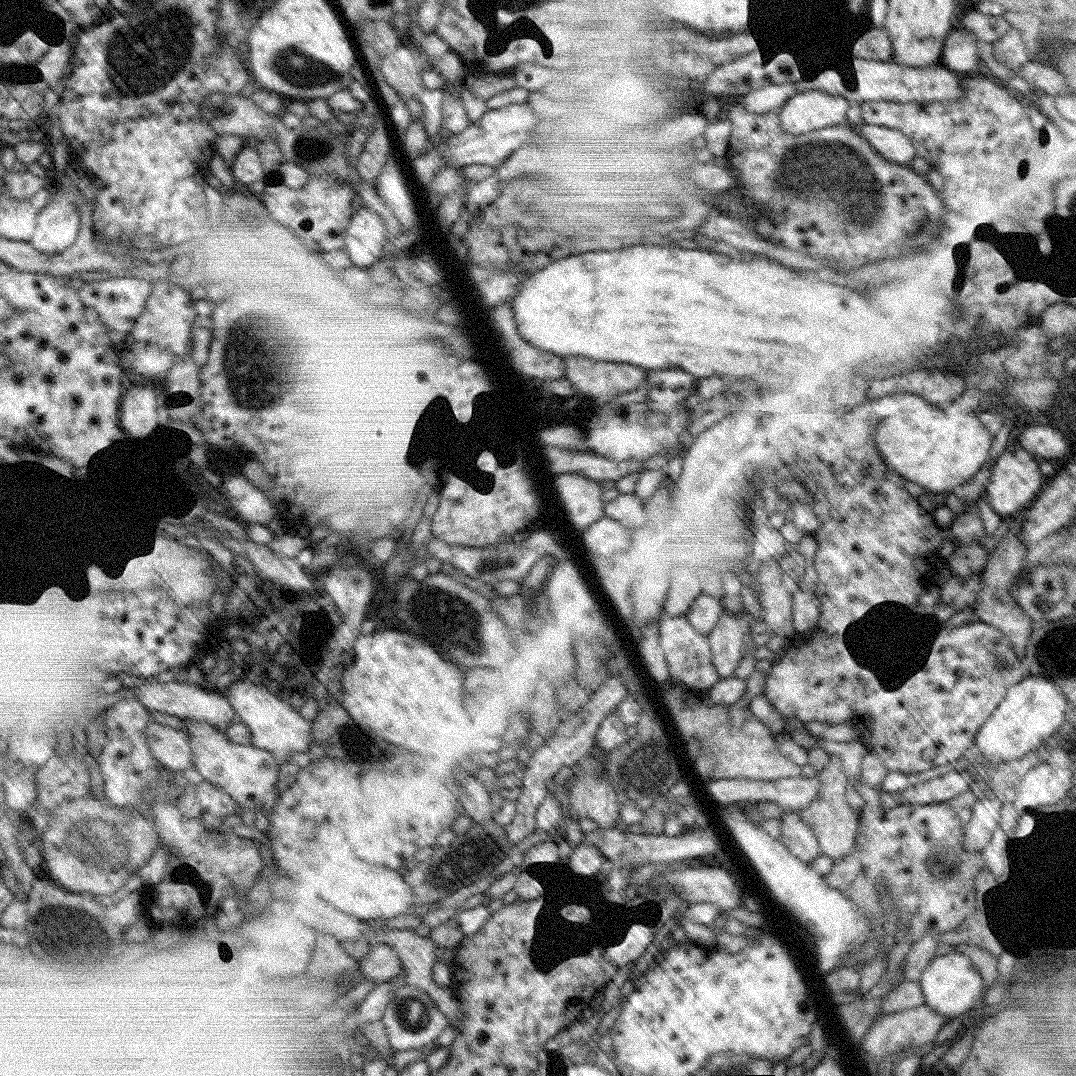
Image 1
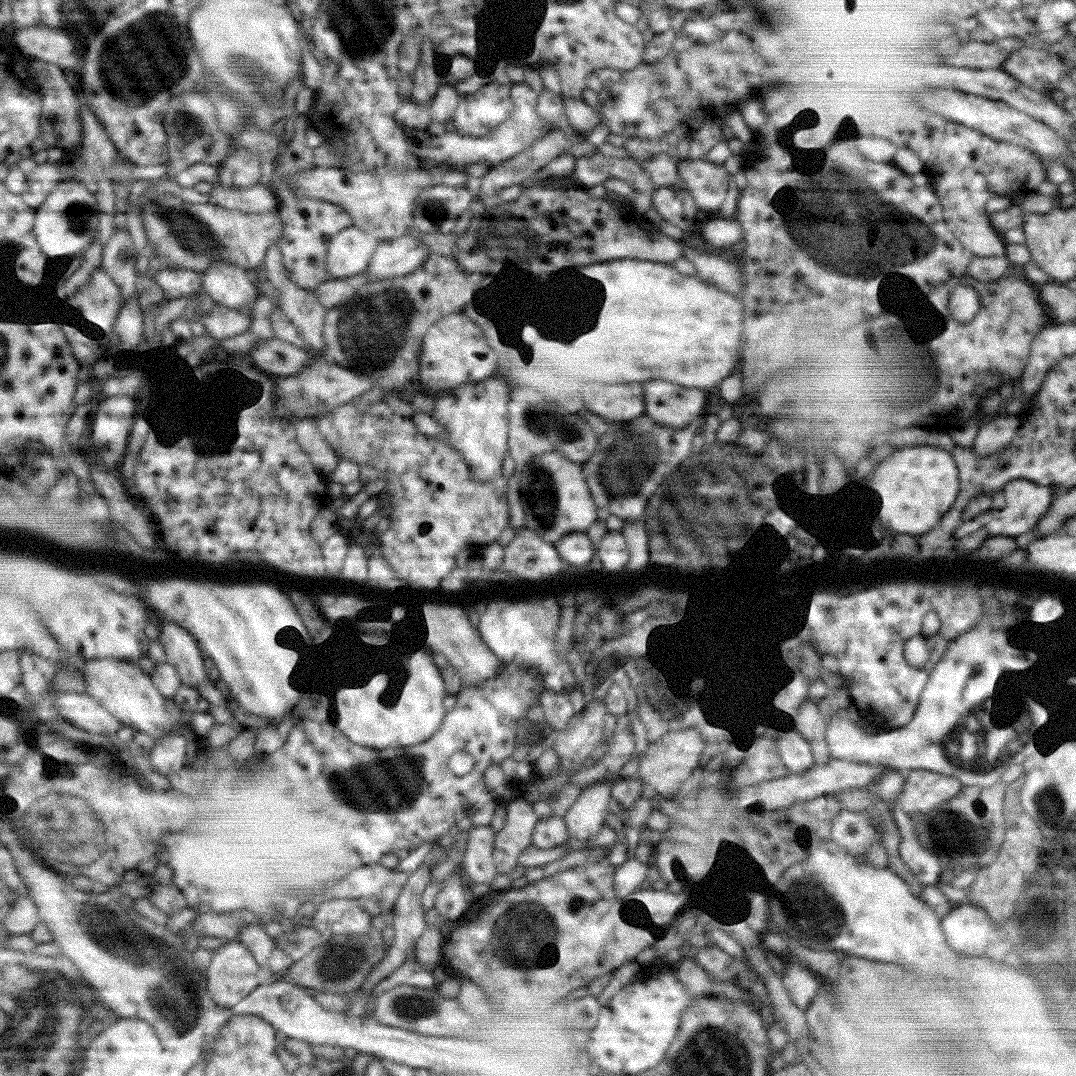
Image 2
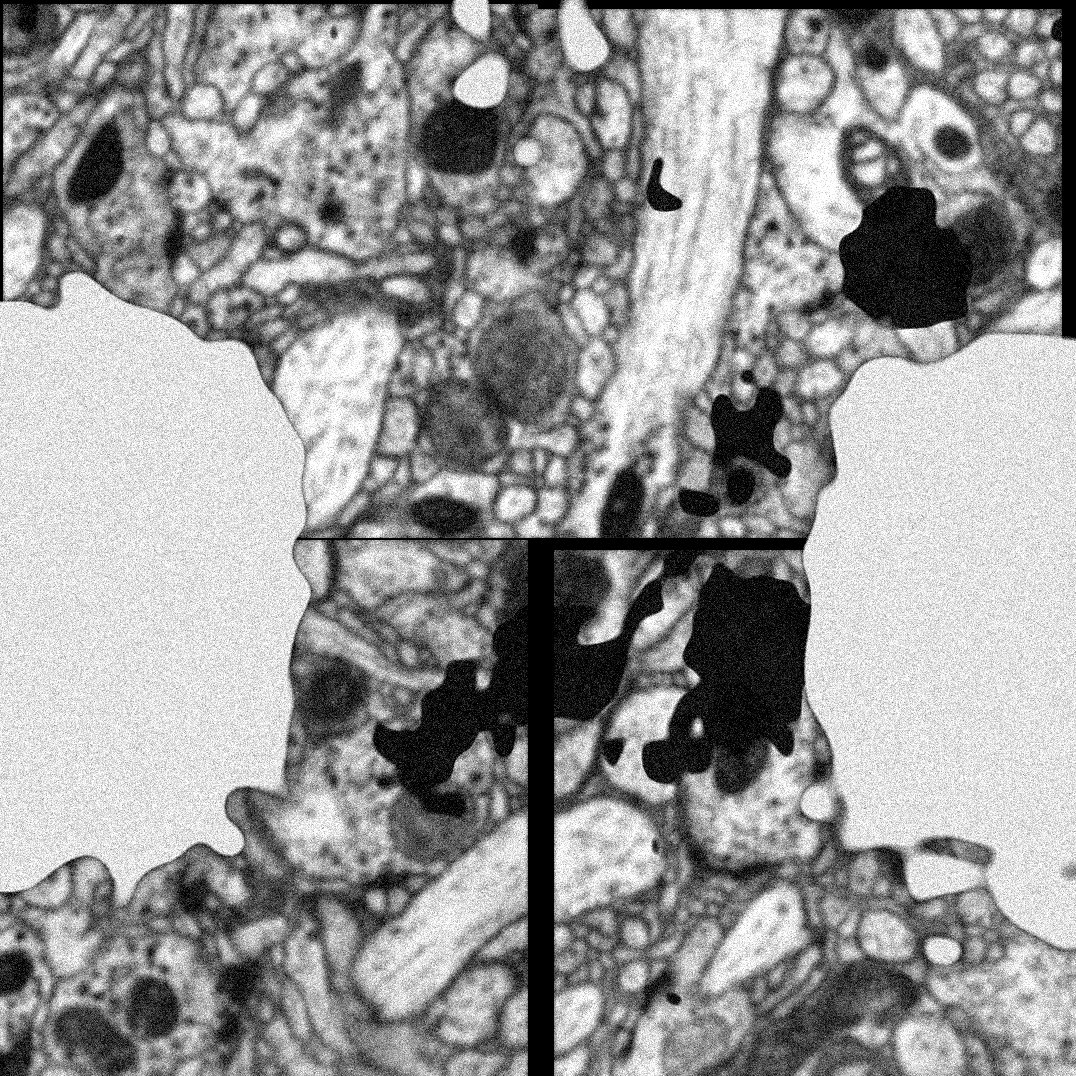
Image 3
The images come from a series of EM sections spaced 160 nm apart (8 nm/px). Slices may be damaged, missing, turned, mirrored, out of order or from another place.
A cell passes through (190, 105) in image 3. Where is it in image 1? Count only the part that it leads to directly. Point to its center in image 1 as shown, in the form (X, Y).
(810, 110)

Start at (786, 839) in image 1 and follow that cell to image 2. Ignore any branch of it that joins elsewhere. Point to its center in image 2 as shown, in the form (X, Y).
(794, 752)

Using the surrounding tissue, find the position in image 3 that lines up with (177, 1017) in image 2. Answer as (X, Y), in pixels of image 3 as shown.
(902, 999)

